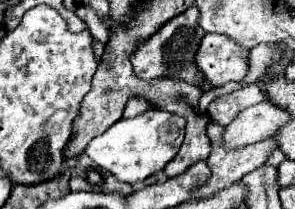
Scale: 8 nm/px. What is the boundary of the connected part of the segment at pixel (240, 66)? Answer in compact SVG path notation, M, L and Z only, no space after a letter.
M206 34L200 42L196 64L214 88L230 80L240 82L248 74L248 48L222 34Z

